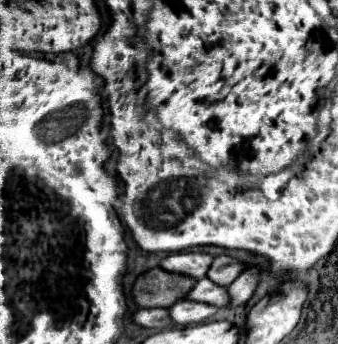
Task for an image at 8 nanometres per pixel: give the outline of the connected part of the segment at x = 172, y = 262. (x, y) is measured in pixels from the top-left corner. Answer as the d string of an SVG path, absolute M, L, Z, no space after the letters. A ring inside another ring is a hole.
M202 251L174 253L174 255L166 257L160 263L160 267L168 269L168 271L178 271L178 273L186 273L186 275L192 275L196 279L202 279L208 273L212 261L214 261L214 257L208 255L208 253L202 253Z

